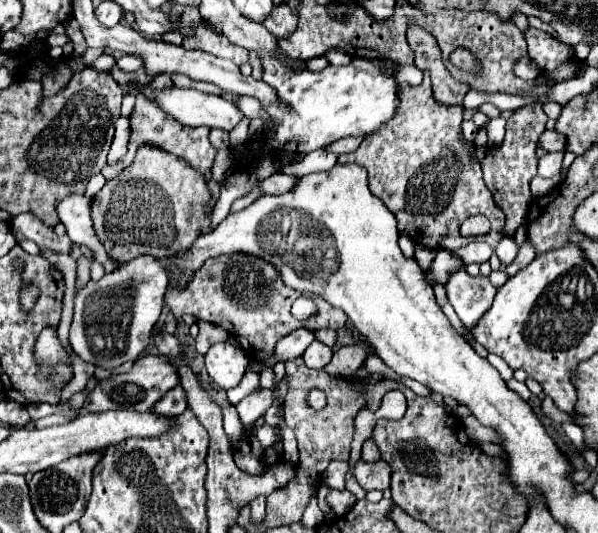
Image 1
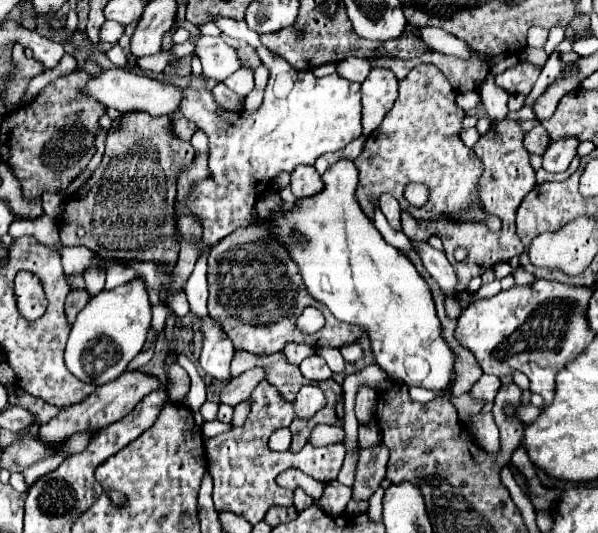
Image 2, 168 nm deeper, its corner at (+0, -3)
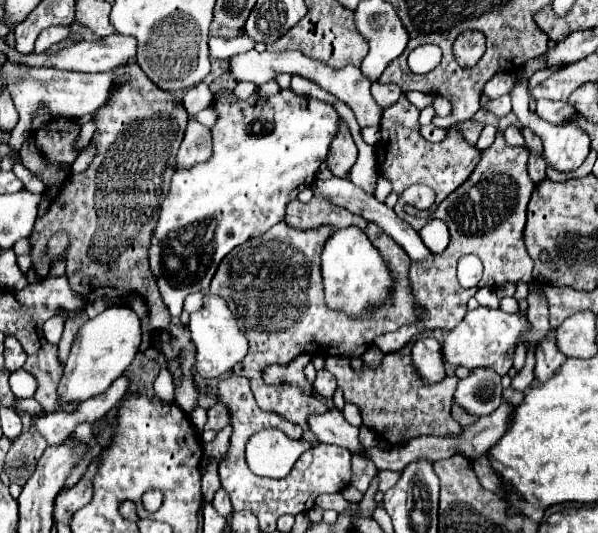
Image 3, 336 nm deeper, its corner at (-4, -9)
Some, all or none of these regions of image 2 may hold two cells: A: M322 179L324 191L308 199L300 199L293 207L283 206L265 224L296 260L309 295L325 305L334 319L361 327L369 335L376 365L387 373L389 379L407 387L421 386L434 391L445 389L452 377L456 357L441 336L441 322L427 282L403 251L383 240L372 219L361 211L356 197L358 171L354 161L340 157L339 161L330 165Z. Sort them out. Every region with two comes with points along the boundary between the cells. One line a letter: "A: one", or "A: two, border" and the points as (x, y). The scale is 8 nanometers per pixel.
A: one

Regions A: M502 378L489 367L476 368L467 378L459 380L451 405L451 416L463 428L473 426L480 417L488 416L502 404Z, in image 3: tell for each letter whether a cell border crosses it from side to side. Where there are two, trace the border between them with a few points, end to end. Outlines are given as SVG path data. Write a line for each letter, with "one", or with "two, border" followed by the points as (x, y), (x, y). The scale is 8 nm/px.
A: two, border (454, 403), (456, 402), (469, 413), (474, 413), (479, 417)

